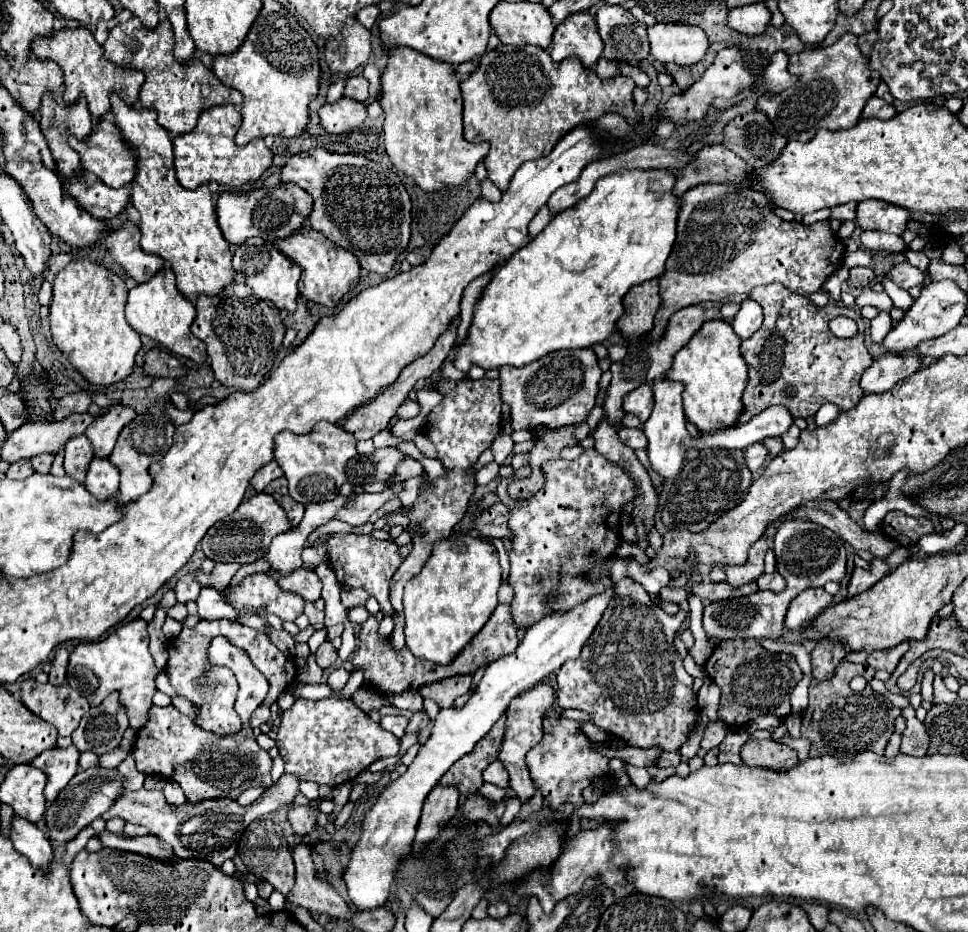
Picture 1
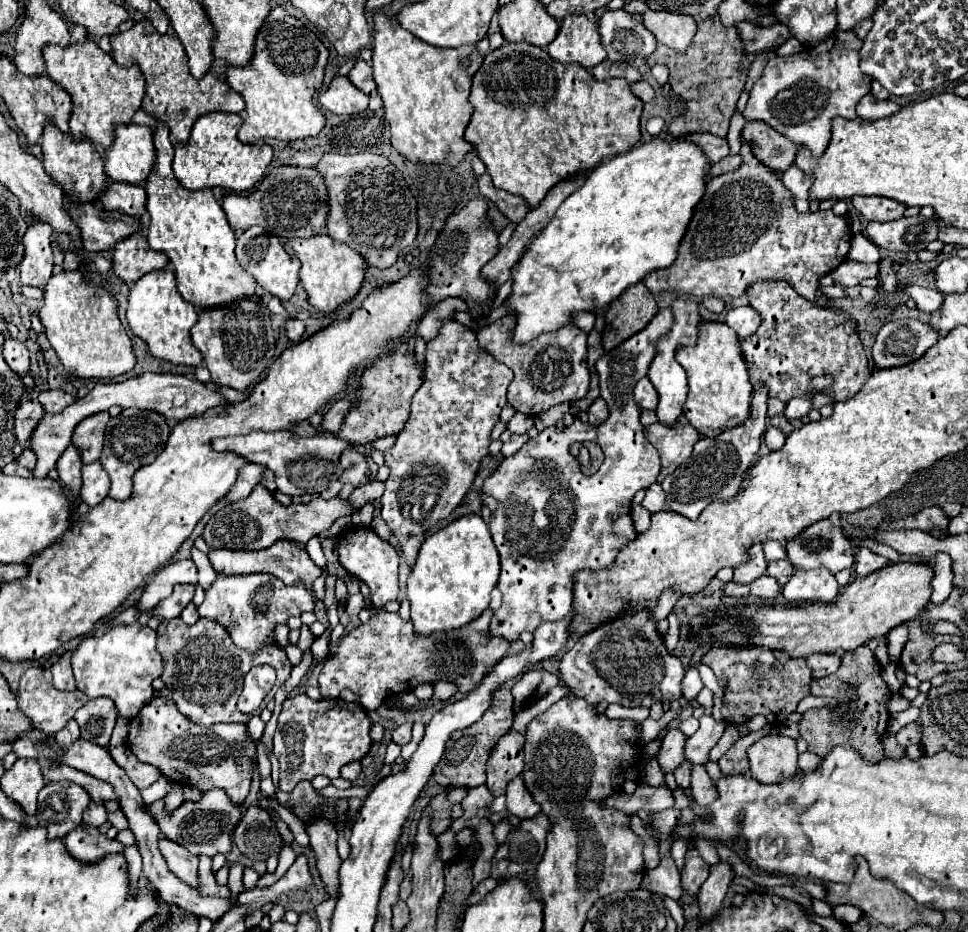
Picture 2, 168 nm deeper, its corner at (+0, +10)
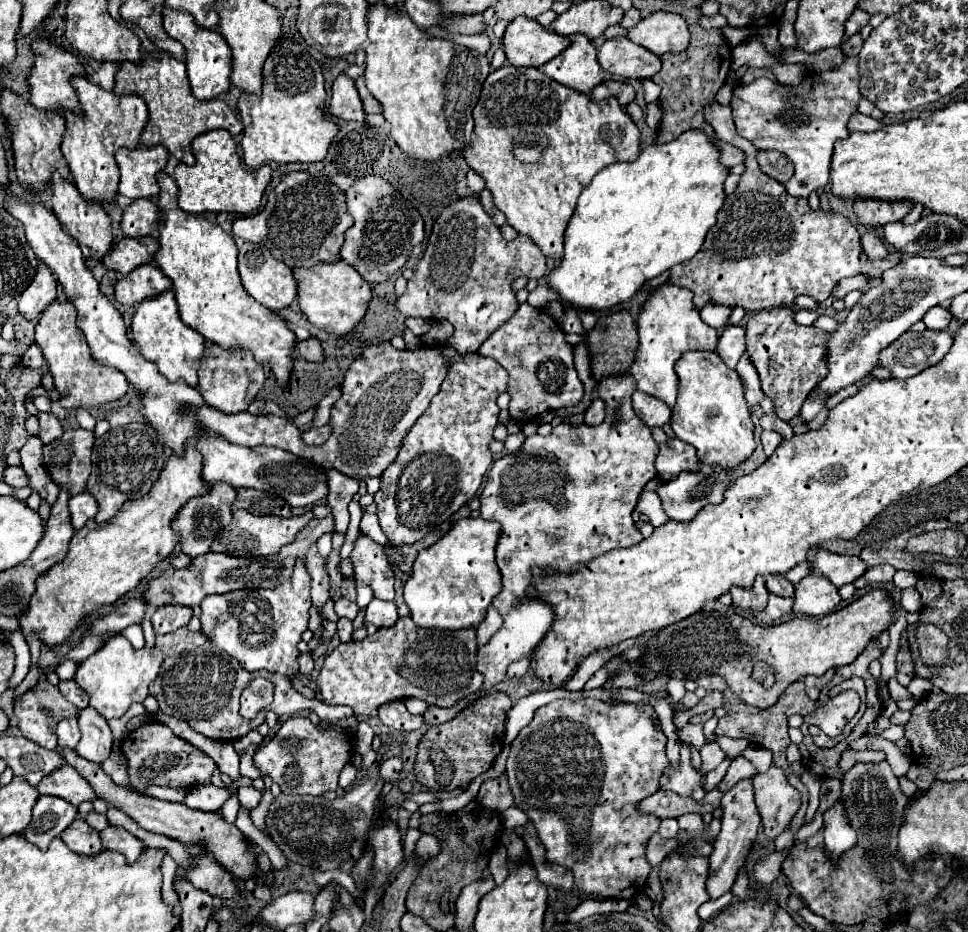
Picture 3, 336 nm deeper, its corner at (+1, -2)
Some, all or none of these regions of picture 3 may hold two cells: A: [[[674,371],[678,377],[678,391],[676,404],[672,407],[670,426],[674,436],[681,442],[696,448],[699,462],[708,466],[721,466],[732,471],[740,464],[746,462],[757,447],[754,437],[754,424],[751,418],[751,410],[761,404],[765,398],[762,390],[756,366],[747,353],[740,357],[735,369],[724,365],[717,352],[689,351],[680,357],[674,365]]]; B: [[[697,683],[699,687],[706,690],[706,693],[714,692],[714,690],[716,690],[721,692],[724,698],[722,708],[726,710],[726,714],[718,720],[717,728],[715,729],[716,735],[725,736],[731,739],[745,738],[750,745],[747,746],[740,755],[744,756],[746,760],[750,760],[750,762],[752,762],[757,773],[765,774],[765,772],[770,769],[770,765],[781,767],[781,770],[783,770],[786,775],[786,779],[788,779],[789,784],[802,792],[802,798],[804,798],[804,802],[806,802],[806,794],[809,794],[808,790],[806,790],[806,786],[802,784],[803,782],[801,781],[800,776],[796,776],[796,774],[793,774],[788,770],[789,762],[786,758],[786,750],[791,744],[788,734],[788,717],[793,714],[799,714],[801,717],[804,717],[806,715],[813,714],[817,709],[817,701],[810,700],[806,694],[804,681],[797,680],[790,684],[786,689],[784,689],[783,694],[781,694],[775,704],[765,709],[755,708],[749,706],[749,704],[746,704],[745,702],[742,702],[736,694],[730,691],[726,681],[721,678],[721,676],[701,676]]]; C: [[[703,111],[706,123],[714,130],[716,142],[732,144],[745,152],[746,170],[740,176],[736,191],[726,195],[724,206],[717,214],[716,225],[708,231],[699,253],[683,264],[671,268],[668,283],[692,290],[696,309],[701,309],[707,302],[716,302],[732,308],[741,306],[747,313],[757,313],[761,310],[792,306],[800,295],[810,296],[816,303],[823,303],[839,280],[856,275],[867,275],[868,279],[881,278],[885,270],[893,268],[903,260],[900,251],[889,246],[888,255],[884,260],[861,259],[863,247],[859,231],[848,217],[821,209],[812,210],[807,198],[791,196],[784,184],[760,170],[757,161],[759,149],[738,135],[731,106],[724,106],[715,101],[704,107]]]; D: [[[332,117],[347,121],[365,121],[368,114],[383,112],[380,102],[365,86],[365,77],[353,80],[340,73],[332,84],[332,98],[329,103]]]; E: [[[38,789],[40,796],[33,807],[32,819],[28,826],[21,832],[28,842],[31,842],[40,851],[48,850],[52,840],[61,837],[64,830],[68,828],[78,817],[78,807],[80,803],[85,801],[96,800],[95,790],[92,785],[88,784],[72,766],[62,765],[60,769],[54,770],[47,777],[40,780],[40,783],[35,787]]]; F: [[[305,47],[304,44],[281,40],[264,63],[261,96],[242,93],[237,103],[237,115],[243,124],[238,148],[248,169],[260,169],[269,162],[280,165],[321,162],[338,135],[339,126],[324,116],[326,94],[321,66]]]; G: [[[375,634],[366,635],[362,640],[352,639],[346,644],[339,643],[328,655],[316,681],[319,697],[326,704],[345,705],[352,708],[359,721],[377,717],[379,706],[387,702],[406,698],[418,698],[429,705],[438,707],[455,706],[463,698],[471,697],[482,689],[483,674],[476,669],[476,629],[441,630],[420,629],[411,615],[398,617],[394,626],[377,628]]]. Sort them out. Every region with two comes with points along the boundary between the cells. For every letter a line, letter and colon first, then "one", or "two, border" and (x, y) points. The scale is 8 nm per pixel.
A: two, border (735, 369), (743, 386), (746, 403), (751, 409)
B: two, border (750, 745), (765, 747), (773, 757), (773, 764)
C: one
D: two, border (355, 80), (354, 85), (366, 115)
E: two, border (40, 795), (49, 794), (61, 797), (76, 806)
F: one
G: one

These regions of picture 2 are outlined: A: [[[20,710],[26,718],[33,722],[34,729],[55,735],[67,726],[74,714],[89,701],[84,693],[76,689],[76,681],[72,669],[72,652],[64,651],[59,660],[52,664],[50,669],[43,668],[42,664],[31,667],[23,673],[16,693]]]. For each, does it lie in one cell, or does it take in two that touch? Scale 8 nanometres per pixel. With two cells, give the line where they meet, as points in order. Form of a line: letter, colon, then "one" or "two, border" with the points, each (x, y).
A: two, border (50, 669), (52, 683), (58, 689), (76, 689)

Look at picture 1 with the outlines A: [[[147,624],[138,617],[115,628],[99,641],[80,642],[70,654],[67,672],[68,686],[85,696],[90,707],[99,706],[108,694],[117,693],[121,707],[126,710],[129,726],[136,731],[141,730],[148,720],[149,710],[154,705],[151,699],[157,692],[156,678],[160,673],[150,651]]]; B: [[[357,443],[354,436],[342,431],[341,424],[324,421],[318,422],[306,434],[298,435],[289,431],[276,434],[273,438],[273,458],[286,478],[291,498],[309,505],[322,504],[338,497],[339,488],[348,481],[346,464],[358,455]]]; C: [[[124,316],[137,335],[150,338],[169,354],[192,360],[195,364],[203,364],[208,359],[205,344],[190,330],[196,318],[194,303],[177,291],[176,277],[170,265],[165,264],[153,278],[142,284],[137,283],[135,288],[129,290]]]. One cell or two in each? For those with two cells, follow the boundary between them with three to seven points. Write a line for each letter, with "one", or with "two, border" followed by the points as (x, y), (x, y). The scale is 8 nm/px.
A: one
B: one
C: one

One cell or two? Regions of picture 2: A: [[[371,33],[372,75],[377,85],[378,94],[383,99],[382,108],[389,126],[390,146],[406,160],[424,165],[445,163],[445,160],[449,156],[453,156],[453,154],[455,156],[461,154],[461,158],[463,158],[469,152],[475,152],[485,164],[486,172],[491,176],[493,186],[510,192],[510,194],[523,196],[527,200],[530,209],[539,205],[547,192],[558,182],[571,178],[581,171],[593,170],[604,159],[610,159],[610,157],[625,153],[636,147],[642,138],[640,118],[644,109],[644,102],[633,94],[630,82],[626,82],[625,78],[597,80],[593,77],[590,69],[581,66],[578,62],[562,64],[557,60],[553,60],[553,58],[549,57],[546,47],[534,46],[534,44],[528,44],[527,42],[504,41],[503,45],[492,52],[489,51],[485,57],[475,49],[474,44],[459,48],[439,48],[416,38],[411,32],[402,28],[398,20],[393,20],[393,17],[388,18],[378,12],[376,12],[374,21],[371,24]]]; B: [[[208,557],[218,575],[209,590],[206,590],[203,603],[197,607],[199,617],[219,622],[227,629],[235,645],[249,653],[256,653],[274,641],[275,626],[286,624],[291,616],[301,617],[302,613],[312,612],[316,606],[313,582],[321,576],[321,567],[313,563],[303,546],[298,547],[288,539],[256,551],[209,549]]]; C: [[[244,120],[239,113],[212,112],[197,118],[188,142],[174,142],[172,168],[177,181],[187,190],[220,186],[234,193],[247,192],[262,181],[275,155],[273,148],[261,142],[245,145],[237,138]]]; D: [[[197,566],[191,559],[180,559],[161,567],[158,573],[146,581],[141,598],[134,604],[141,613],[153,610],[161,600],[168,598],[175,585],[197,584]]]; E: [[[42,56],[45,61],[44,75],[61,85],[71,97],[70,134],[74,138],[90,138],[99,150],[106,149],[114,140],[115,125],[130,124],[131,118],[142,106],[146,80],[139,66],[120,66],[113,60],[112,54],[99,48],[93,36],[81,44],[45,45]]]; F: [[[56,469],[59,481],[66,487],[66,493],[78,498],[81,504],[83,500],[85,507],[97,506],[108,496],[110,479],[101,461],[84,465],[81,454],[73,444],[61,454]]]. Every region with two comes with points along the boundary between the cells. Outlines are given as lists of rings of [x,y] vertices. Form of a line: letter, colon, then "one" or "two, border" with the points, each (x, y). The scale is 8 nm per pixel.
A: two, border (484, 57), (471, 78), (467, 99), (473, 110), (463, 133), (463, 137), (475, 151)
B: two, border (218, 573), (265, 572), (275, 575), (287, 585), (299, 582), (313, 597)
C: one
D: one
E: one
F: two, border (84, 465), (80, 470), (81, 485), (78, 497)

